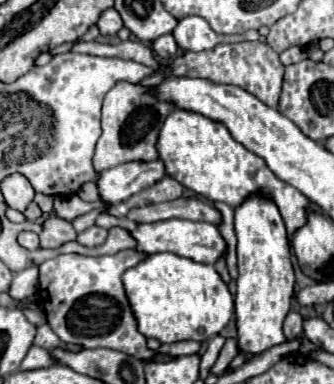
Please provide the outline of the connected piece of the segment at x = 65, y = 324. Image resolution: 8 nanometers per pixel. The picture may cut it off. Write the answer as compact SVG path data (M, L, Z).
M121 250L113 256L81 256L81 254L61 254L39 266L39 300L49 316L51 330L63 340L81 344L83 348L111 348L131 354L139 360L147 360L155 354L171 356L191 356L199 354L199 342L175 342L161 346L157 352L149 350L145 336L137 330L131 306L125 296L121 276L125 270L147 258L147 254L137 250Z

